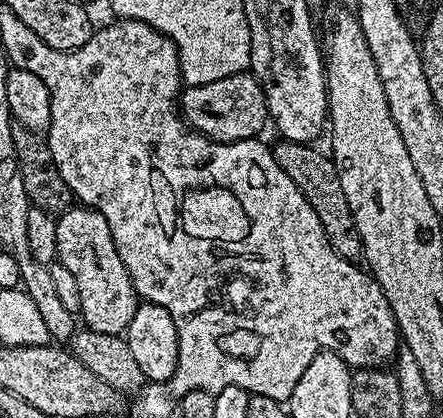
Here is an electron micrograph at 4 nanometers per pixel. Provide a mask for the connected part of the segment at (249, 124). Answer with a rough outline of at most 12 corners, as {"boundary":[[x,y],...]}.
{"boundary":[[247,70],[188,85],[180,114],[214,143],[255,139],[269,122]]}

